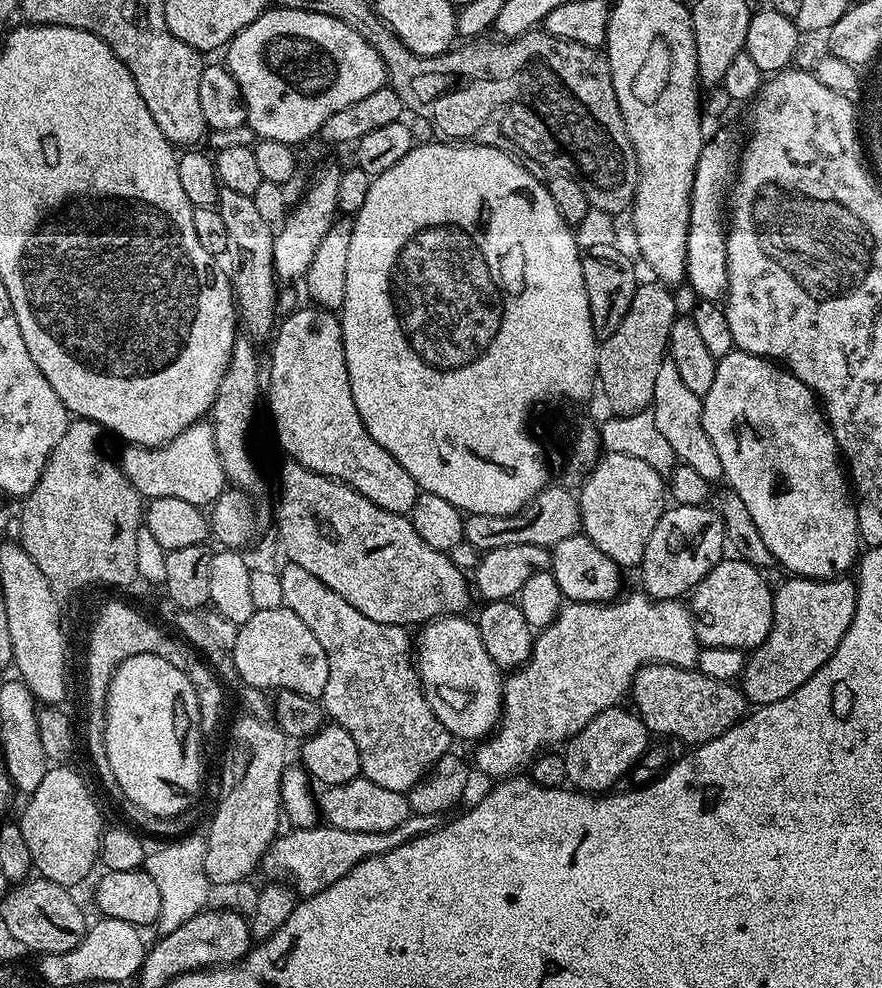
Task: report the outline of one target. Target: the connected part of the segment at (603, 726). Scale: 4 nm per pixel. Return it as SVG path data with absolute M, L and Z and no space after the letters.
M624 706L608 708L595 716L577 736L567 741L562 752L566 762L567 783L581 792L603 793L616 786L611 784L618 783L631 768L633 771L649 747L649 730L635 711L628 709L627 712Z

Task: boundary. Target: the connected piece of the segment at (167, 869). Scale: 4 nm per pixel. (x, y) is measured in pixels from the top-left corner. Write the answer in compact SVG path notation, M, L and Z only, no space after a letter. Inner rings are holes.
M195 834L182 835L171 842L164 842L161 848L147 853L142 865L143 871L154 878L154 886L158 886L158 895L161 898L160 918L158 928L161 933L178 930L182 922L194 918L194 914L209 907L208 891L210 885L206 878L204 859L206 858L205 837Z

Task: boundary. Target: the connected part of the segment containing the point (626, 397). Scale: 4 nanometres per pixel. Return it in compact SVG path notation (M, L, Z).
M659 282L637 283L630 310L610 338L599 341L596 349L596 378L599 391L604 391L611 411L629 416L645 411L654 398L654 382L668 355L670 326L678 315L673 289Z

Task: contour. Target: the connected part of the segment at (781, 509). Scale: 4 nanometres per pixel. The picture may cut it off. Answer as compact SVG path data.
M733 350L716 362L714 382L702 399L702 426L718 450L727 487L746 502L746 510L750 510L750 518L754 518L754 526L758 526L758 534L762 534L762 542L774 554L776 564L792 576L809 576L811 580L835 580L851 568L853 571L862 552L854 496L816 393L776 361Z

